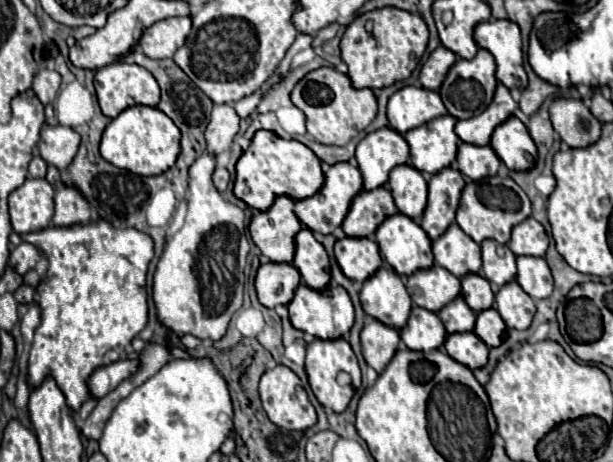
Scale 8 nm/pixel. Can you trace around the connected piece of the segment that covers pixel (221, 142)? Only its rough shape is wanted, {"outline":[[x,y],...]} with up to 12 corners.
{"outline":[[214,105],[206,127],[208,151],[228,151],[240,131],[232,105]]}

